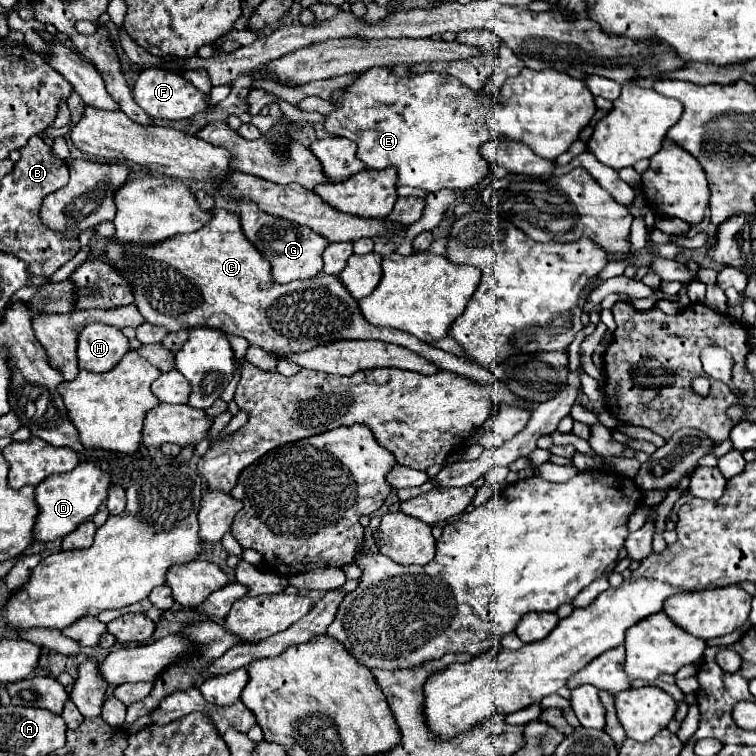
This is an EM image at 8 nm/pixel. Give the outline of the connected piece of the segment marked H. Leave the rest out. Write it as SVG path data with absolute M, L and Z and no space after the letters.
M89 324L79 332L77 338L79 368L95 374L111 370L127 350L129 340L119 328L107 324Z

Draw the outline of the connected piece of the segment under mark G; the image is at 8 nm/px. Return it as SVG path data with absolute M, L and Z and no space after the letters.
M241 202L239 208L241 208L243 234L261 252L261 256L271 264L271 276L273 280L277 280L277 284L289 284L293 280L313 278L315 274L321 272L321 254L329 246L327 238L317 236L307 226L299 226L289 220L263 214L251 202Z

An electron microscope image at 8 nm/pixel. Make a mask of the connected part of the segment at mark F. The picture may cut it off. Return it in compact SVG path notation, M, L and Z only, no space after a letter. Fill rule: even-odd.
M147 68L139 74L139 78L133 84L133 98L135 102L151 116L151 118L167 118L167 120L183 120L191 118L199 112L205 112L209 108L209 94L197 90L191 82L187 82L179 72L161 70L161 68Z

